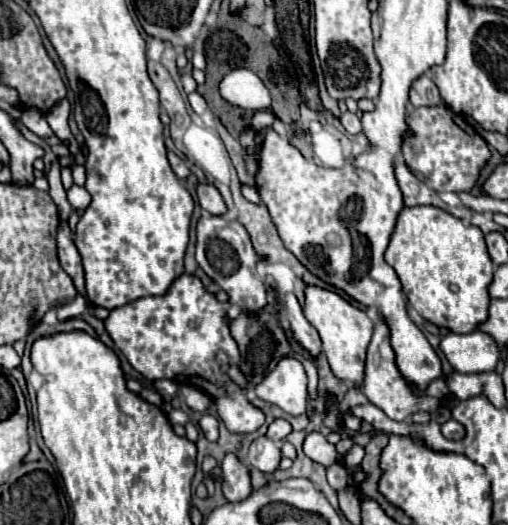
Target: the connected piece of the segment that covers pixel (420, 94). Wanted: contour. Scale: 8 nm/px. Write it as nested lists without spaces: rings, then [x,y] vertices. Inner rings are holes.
[[[424,73],[420,75],[412,87],[410,87],[410,103],[414,107],[430,107],[430,105],[440,105],[442,103],[442,97],[436,89],[436,85],[432,83],[432,79]]]

